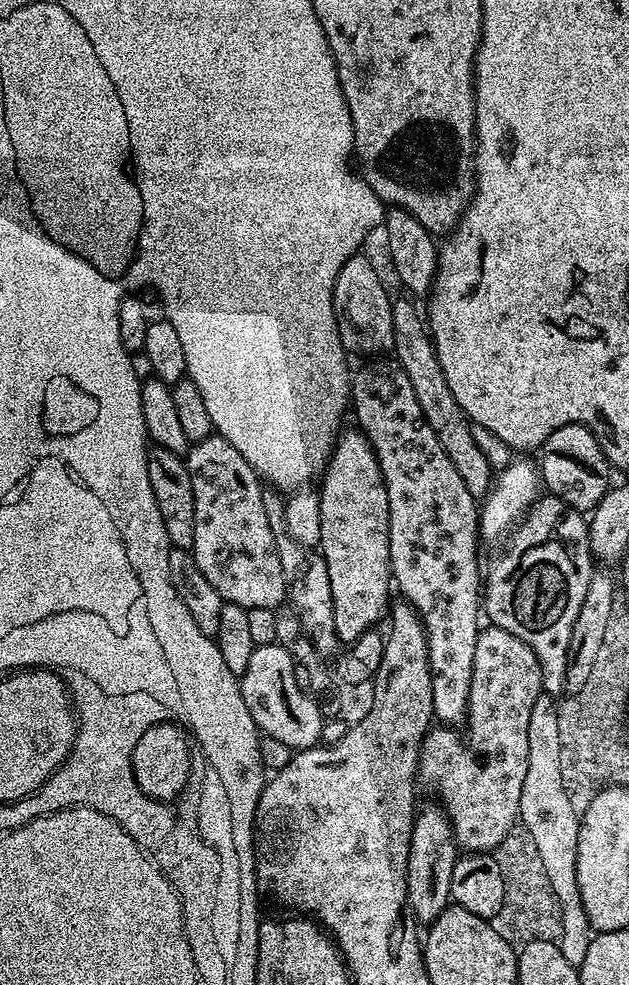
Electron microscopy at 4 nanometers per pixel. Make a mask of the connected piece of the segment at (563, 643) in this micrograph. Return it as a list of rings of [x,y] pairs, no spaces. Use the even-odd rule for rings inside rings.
[[[544,494],[525,512],[506,543],[500,556],[493,558],[489,568],[487,565],[482,580],[483,615],[492,619],[491,627],[522,638],[534,650],[542,670],[543,691],[553,698],[563,697],[570,634],[574,634],[574,622],[594,571],[588,520],[585,513],[568,507],[557,496]]]

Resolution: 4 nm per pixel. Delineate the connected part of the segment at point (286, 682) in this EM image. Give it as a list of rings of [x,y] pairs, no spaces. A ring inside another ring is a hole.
[[[277,642],[275,644],[257,644],[256,649],[254,650],[254,654],[250,654],[250,666],[246,666],[246,670],[244,673],[238,677],[240,682],[240,689],[242,690],[242,698],[246,702],[246,710],[250,710],[250,718],[254,718],[254,722],[256,723],[257,728],[260,729],[261,733],[265,737],[270,739],[277,739],[279,742],[284,742],[286,746],[291,748],[292,750],[303,750],[305,748],[314,748],[317,747],[321,743],[320,735],[322,734],[322,730],[324,729],[324,721],[326,719],[325,713],[320,713],[320,708],[315,704],[313,697],[309,695],[305,689],[300,688],[297,683],[297,679],[295,678],[295,668],[297,663],[294,659],[293,653],[290,651],[287,652],[286,649],[283,648],[283,643]]]

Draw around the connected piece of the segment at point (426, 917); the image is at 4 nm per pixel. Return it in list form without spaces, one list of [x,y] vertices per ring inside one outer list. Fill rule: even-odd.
[[[421,807],[416,819],[412,821],[412,837],[410,838],[410,854],[406,870],[406,886],[408,887],[407,907],[424,926],[432,923],[446,910],[451,901],[450,878],[454,878],[454,866],[458,859],[458,845],[452,834],[452,823],[443,808]]]

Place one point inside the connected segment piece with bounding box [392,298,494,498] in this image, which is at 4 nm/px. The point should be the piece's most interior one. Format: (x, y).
(413, 349)

